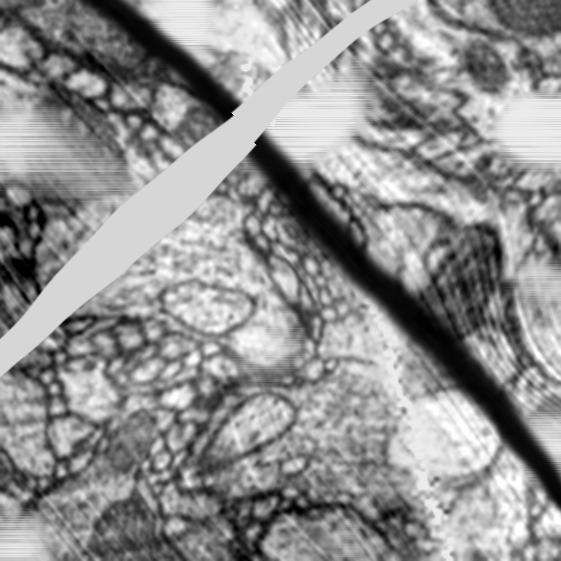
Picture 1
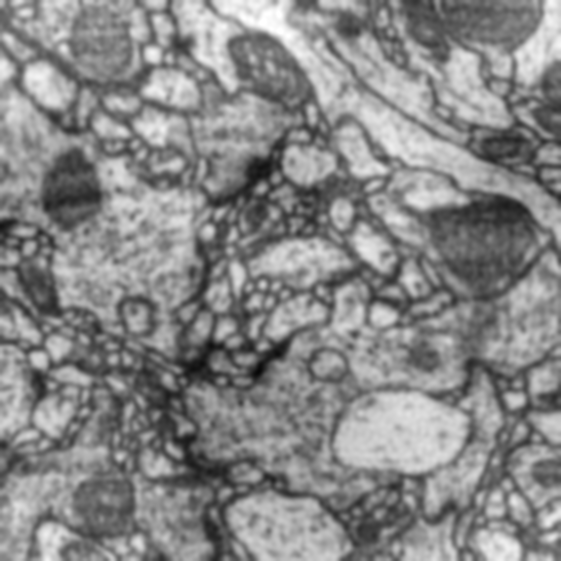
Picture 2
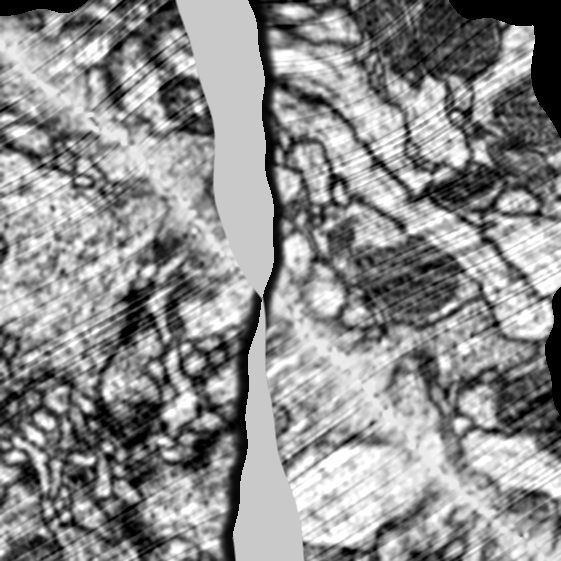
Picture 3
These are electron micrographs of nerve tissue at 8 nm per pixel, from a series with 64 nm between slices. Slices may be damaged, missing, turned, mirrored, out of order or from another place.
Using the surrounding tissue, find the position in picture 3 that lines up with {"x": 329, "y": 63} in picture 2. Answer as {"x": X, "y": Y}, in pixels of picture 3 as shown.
{"x": 300, "y": 95}

